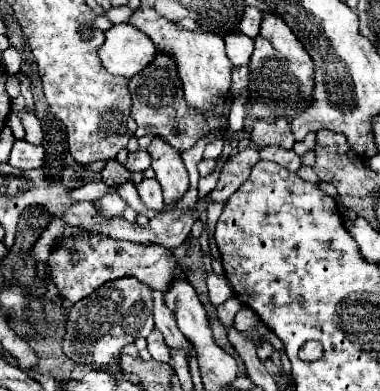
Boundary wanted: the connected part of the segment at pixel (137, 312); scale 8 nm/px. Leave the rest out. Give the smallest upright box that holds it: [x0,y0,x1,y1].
[63,279,153,369]

